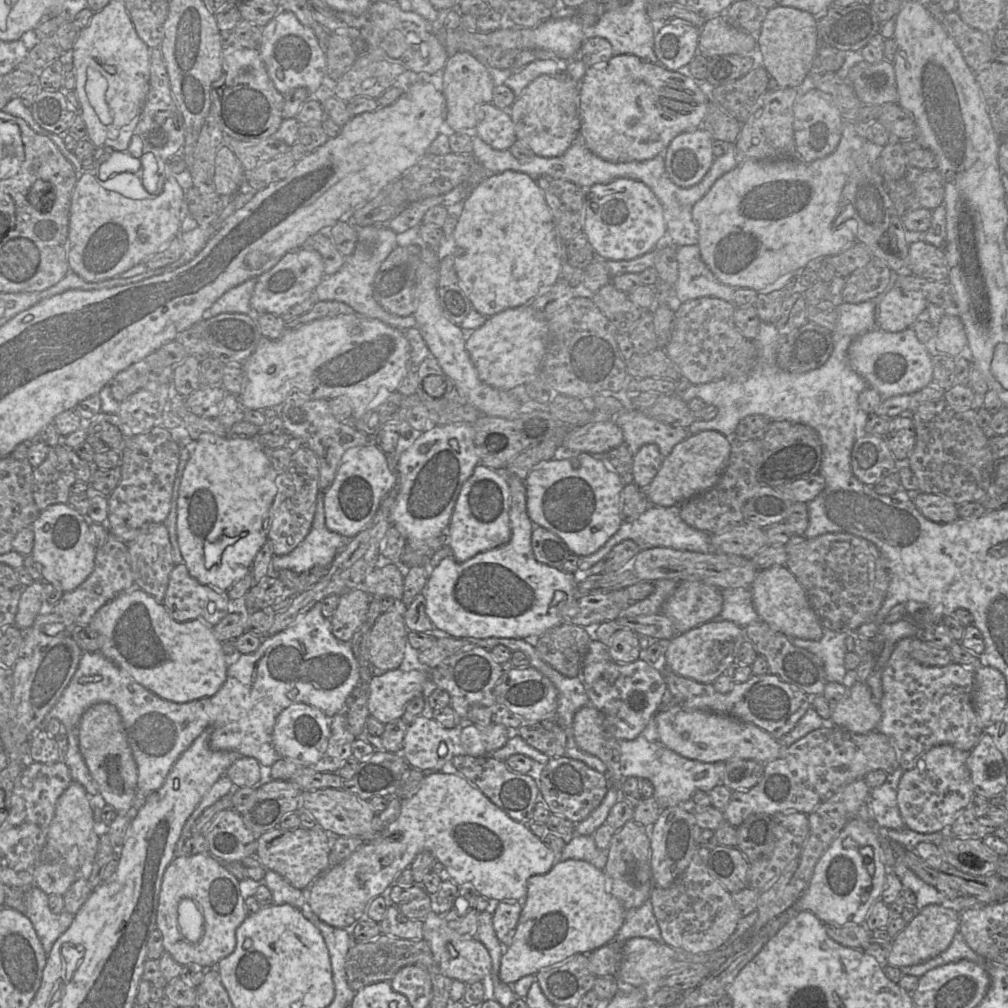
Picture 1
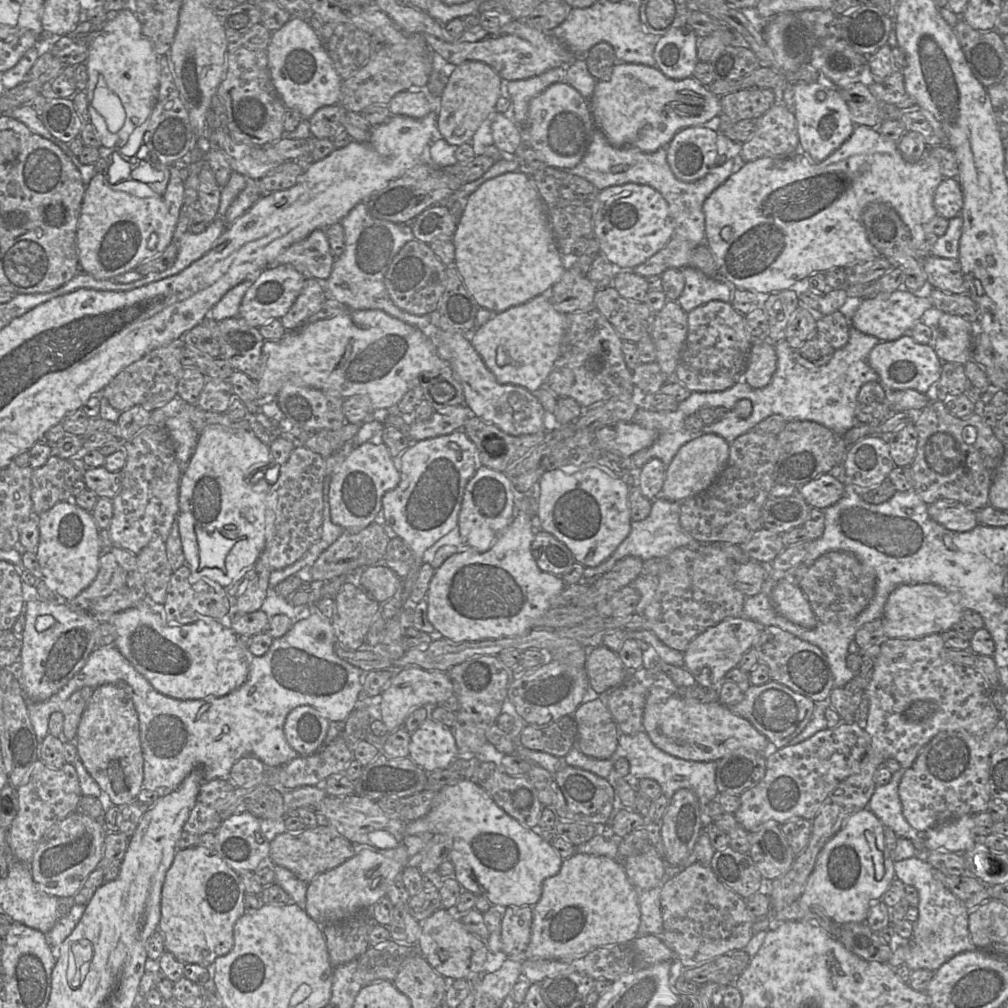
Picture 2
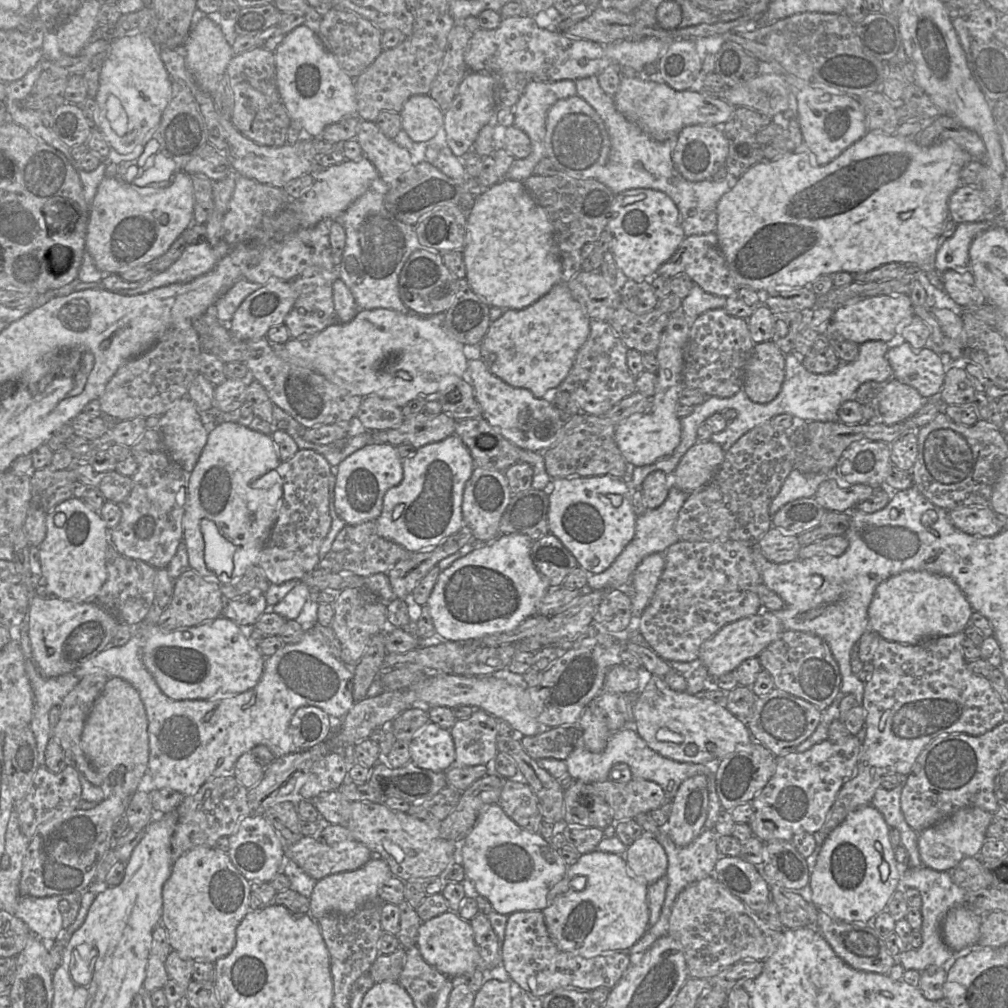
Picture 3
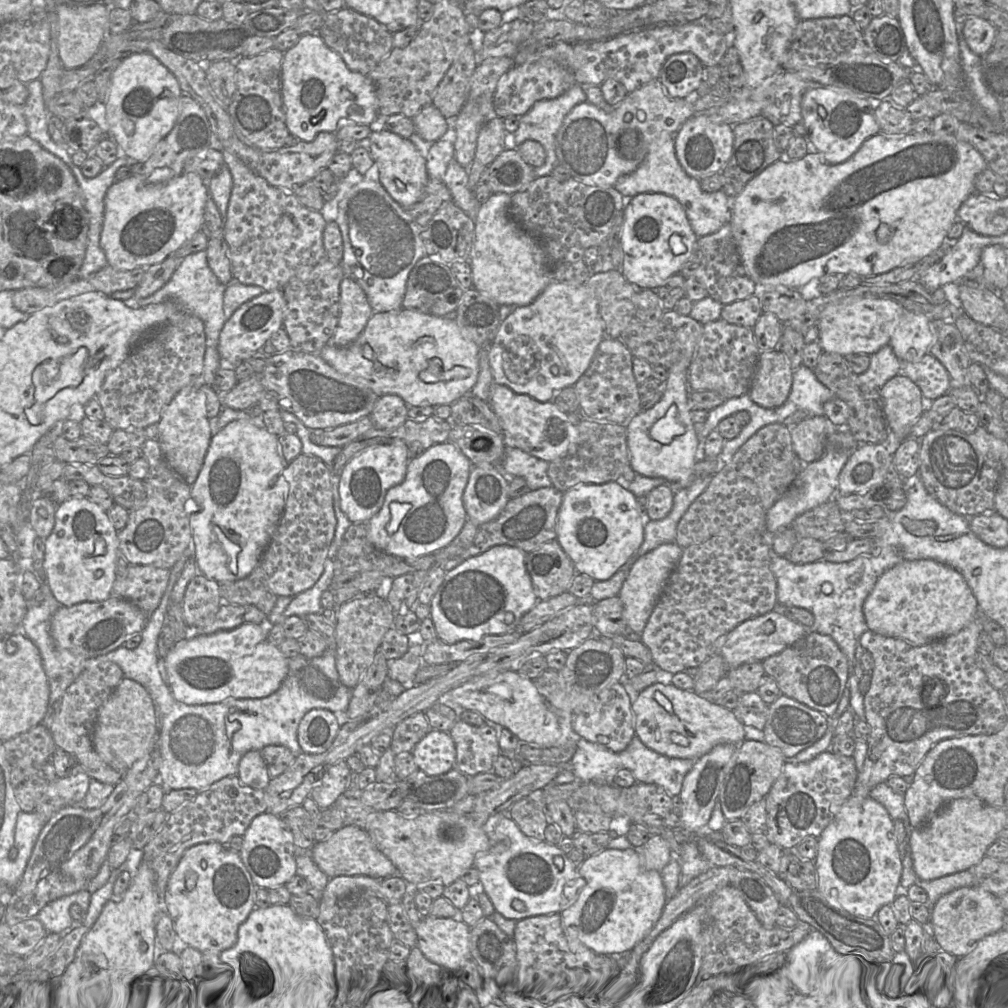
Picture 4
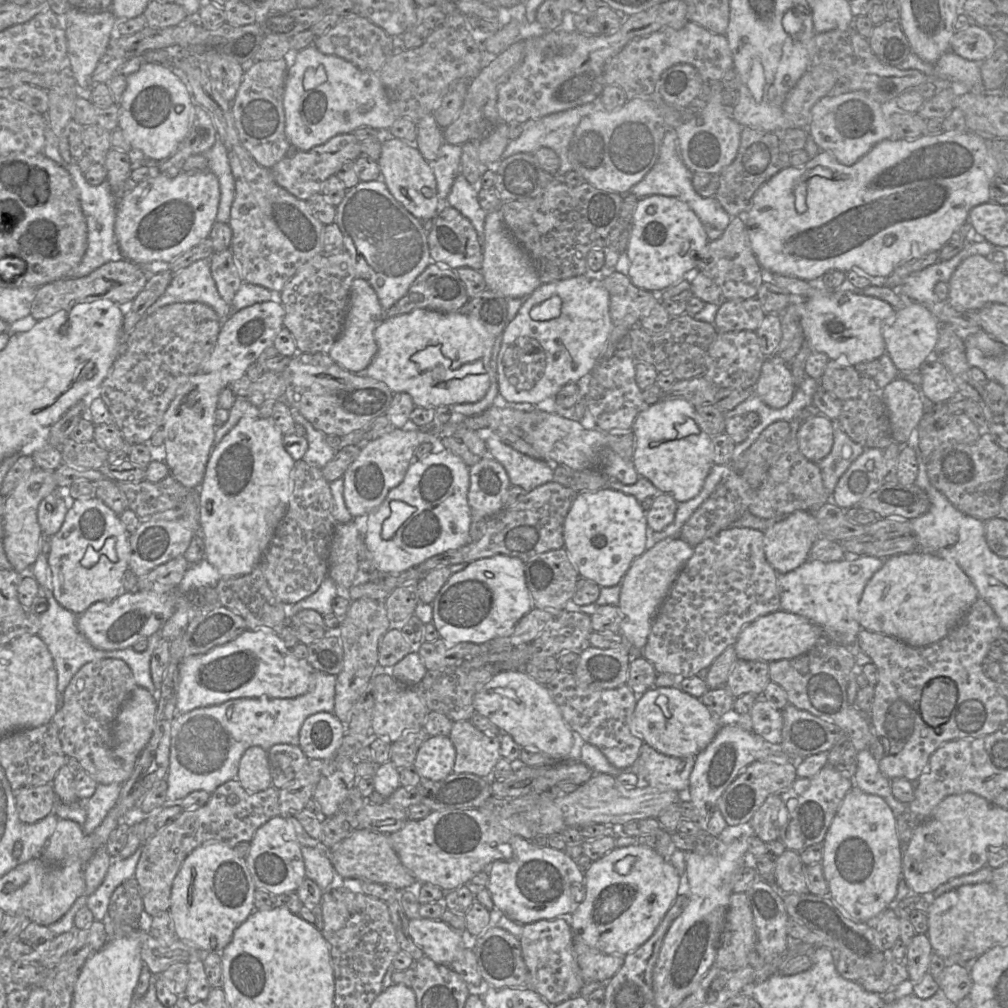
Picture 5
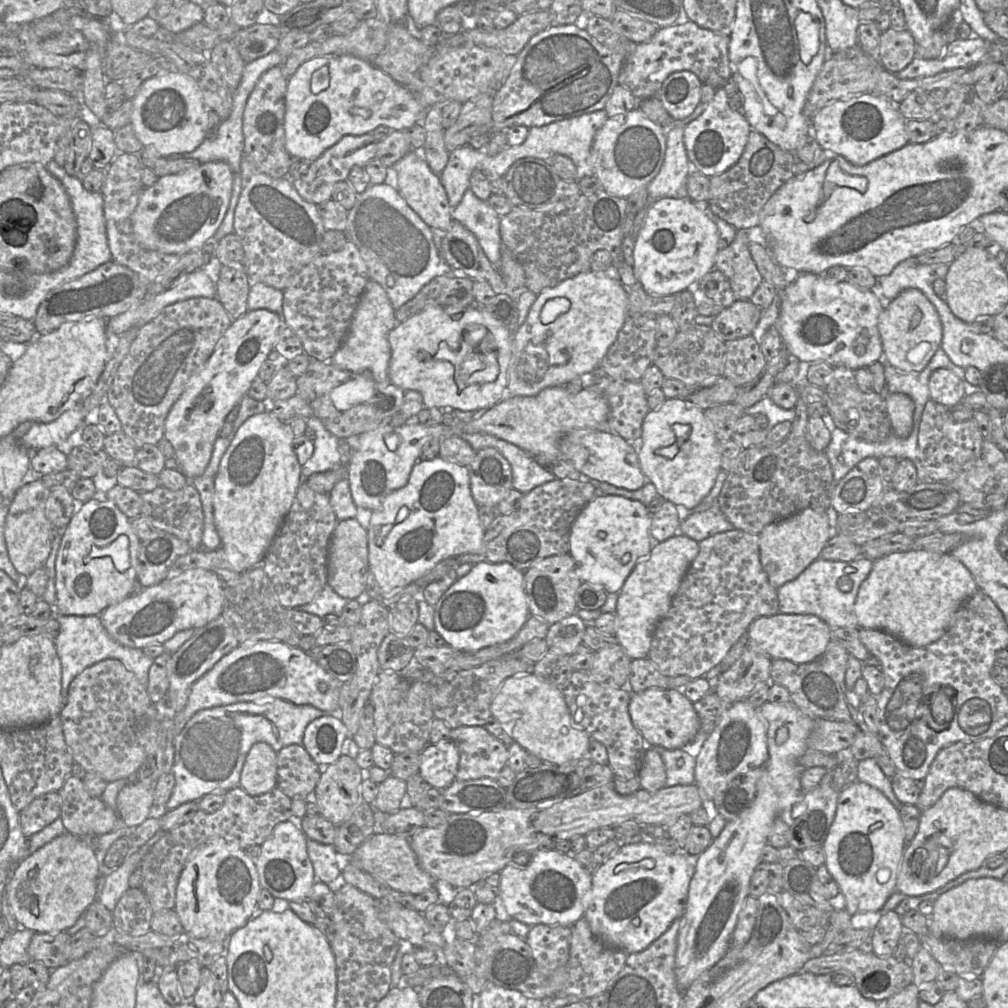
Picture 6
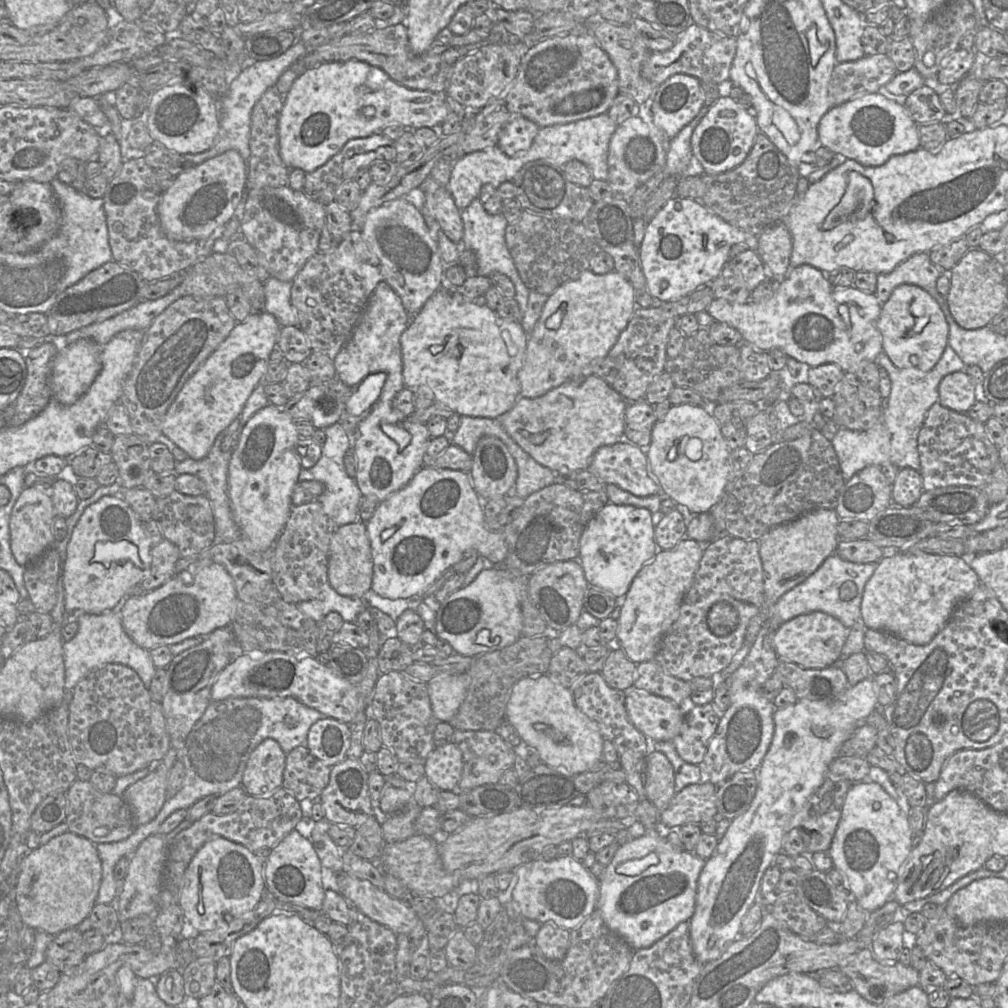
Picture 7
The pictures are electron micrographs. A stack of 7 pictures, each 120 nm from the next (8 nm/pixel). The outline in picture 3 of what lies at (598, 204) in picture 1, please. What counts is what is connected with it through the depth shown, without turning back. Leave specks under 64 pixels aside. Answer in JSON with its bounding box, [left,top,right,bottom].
[605,189,685,282]

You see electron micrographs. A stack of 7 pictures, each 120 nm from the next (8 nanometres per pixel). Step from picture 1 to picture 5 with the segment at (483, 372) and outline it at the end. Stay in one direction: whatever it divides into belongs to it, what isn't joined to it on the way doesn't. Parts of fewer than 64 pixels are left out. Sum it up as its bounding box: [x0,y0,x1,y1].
[497,276,613,405]

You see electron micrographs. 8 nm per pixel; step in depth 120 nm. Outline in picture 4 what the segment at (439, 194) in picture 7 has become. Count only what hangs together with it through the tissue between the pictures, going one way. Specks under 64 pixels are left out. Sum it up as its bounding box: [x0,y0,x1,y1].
[363,129,429,208]

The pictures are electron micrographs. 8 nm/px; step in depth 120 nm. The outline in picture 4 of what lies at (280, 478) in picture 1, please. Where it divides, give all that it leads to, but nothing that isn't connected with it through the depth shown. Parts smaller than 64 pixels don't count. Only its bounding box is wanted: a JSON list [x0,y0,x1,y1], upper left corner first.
[259,453,337,597]

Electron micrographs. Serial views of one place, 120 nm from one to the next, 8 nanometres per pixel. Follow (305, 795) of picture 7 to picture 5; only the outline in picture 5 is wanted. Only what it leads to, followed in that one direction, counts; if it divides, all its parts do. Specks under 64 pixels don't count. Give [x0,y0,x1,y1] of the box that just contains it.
[267,744,309,789]

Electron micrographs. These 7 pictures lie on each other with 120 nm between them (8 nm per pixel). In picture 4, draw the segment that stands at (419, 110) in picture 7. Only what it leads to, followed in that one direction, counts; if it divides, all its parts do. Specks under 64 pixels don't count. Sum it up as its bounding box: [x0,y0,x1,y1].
[282,33,378,142]

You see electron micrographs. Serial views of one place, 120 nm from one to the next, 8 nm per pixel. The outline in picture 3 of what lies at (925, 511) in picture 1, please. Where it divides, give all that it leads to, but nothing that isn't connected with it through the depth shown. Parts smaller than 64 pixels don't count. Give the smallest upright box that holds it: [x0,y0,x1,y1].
[948,506,1003,537]

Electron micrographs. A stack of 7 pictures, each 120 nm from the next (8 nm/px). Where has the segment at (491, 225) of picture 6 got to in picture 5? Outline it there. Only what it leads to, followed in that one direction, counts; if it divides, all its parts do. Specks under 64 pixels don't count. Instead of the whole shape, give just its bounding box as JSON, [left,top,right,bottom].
[447,173,487,246]

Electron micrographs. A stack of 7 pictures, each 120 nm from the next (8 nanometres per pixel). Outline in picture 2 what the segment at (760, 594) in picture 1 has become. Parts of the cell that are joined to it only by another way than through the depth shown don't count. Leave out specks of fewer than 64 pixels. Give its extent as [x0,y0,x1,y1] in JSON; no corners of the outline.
[772,579,818,629]

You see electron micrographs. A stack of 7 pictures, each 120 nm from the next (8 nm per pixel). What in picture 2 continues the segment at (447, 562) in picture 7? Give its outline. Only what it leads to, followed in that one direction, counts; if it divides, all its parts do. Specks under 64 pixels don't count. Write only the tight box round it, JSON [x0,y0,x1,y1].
[380,429,478,570]

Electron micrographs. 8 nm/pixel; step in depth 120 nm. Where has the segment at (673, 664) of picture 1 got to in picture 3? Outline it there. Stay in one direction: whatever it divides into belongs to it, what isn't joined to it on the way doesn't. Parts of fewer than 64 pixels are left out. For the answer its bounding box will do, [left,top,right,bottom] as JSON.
[699,610,784,679]

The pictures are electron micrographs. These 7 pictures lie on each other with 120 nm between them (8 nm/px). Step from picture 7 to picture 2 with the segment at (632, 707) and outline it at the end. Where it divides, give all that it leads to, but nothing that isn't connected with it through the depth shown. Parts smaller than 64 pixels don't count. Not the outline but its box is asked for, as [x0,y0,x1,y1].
[641,687,771,761]

